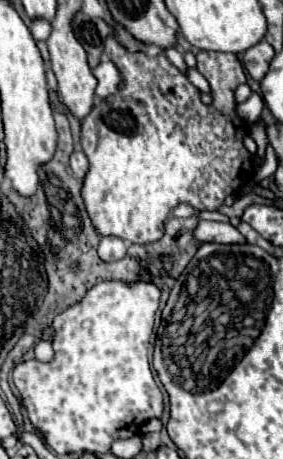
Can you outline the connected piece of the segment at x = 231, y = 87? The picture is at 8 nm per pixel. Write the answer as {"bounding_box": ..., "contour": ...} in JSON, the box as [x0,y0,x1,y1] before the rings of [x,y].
{"bounding_box":[82,36,254,244],"contour":[[[114,36],[106,38],[104,52],[122,72],[122,84],[114,96],[100,100],[82,120],[82,148],[90,162],[82,196],[98,234],[112,234],[122,240],[146,244],[162,236],[162,224],[178,204],[186,202],[196,210],[216,210],[224,204],[224,198],[236,194],[254,172],[254,156],[244,146],[248,124],[236,114],[234,100],[234,90],[246,82],[246,74],[236,54],[198,52],[196,68],[208,80],[212,96],[212,104],[204,104],[200,90],[194,88],[164,54],[146,56],[144,52],[128,52]]]}

